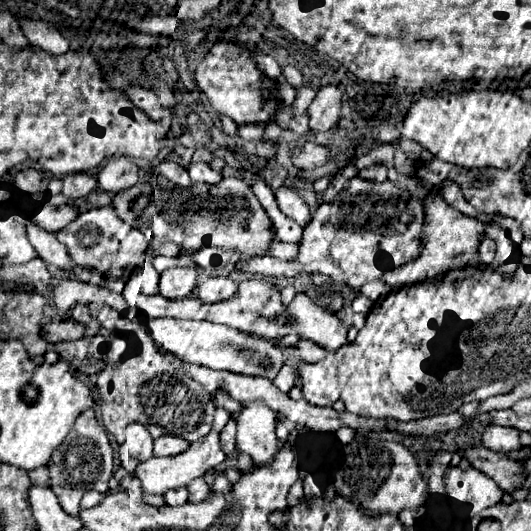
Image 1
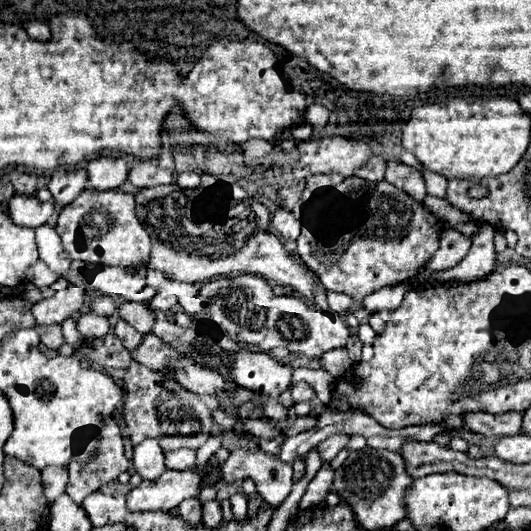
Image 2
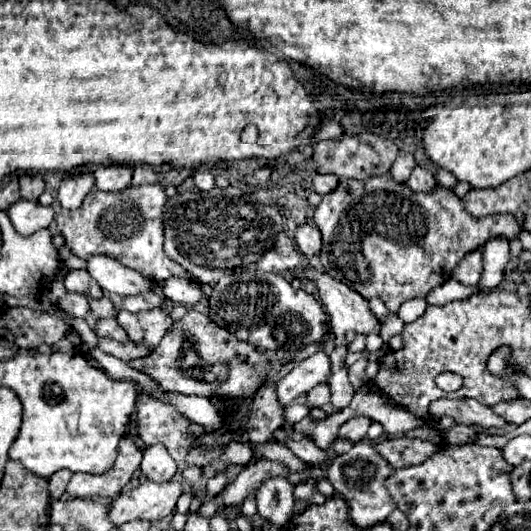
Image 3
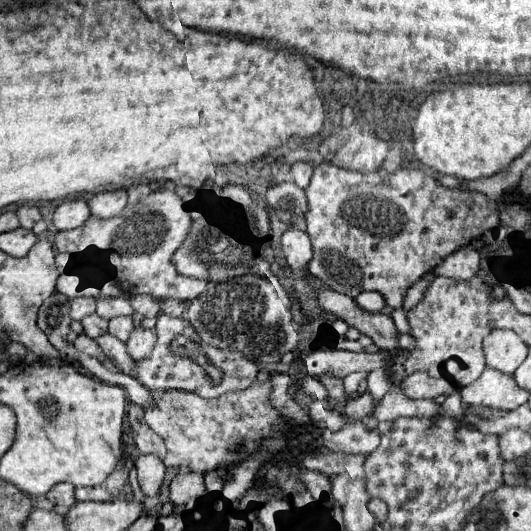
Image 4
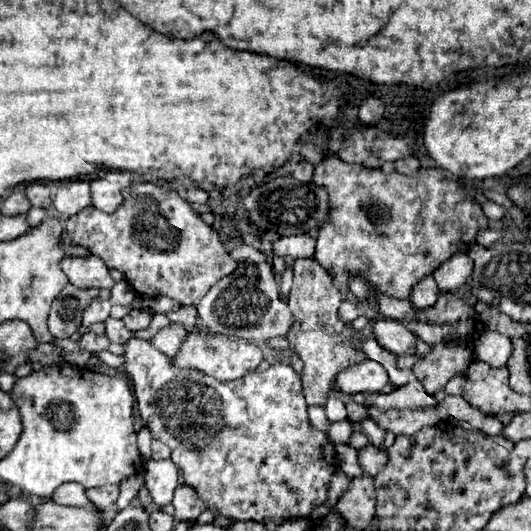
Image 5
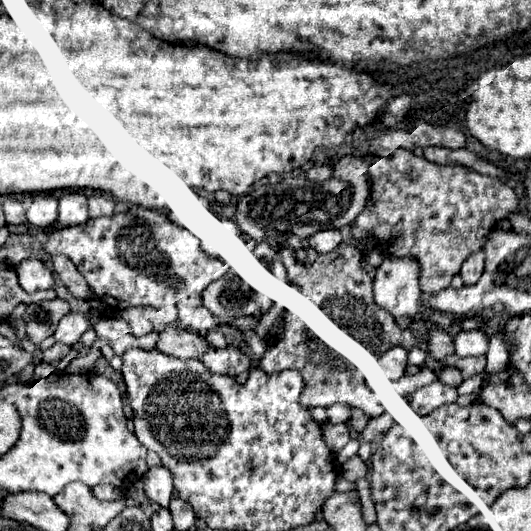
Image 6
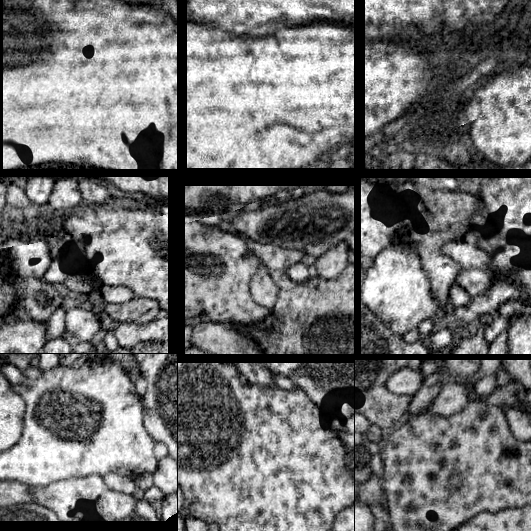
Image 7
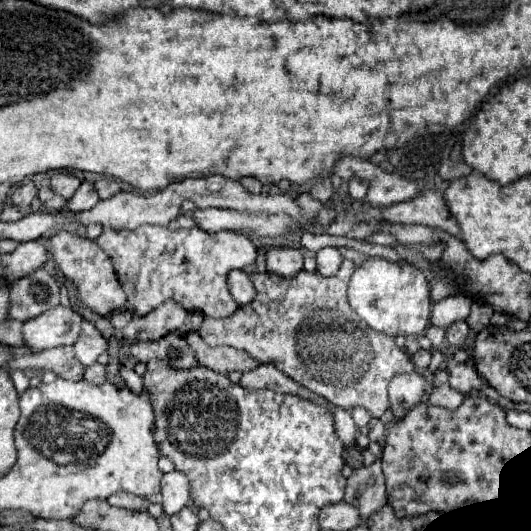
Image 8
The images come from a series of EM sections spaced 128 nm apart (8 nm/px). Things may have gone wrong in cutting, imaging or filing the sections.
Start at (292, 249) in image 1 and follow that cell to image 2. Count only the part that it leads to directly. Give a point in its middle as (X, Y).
(338, 303)

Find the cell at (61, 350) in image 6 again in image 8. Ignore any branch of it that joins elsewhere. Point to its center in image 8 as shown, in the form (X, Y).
(62, 361)

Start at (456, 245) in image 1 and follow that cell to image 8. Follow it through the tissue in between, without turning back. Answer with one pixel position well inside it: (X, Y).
(445, 314)

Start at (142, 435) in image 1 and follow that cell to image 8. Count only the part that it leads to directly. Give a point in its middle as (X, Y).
(176, 494)

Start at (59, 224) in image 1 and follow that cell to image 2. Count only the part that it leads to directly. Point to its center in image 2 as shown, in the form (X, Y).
(28, 213)

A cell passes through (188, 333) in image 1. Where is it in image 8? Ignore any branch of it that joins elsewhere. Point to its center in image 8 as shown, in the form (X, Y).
(407, 391)

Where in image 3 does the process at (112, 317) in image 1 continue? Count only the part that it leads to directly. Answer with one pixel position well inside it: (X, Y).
(156, 324)

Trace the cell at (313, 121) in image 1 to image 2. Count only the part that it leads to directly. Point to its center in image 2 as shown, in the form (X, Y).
(317, 116)

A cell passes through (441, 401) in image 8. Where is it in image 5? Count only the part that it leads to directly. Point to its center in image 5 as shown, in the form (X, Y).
(400, 423)

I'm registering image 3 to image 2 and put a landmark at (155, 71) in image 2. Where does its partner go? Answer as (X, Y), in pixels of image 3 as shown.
(167, 68)

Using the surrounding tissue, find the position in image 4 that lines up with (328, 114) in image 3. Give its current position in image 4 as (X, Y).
(332, 103)

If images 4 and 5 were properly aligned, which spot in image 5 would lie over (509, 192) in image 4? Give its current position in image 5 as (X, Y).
(514, 190)

